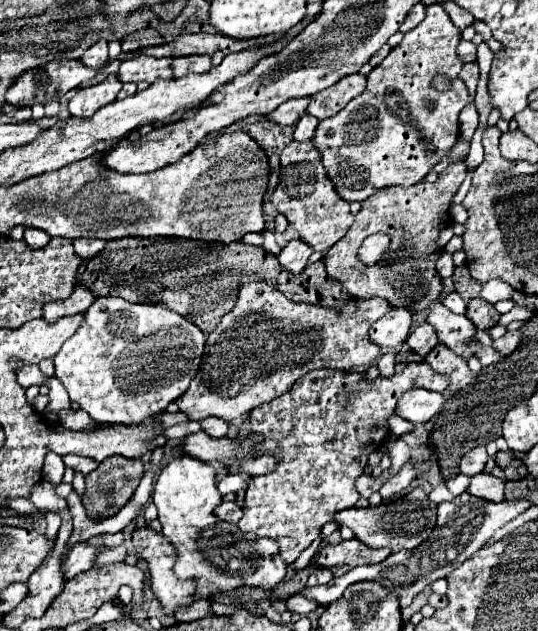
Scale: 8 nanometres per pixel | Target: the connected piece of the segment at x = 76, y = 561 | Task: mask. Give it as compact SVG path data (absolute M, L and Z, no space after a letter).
M122 532L118 534L102 534L102 536L94 536L88 542L78 542L74 544L64 560L62 560L62 572L66 574L66 578L74 578L80 572L86 572L92 568L96 554L100 552L100 548L108 548L108 546L120 546L124 542Z

